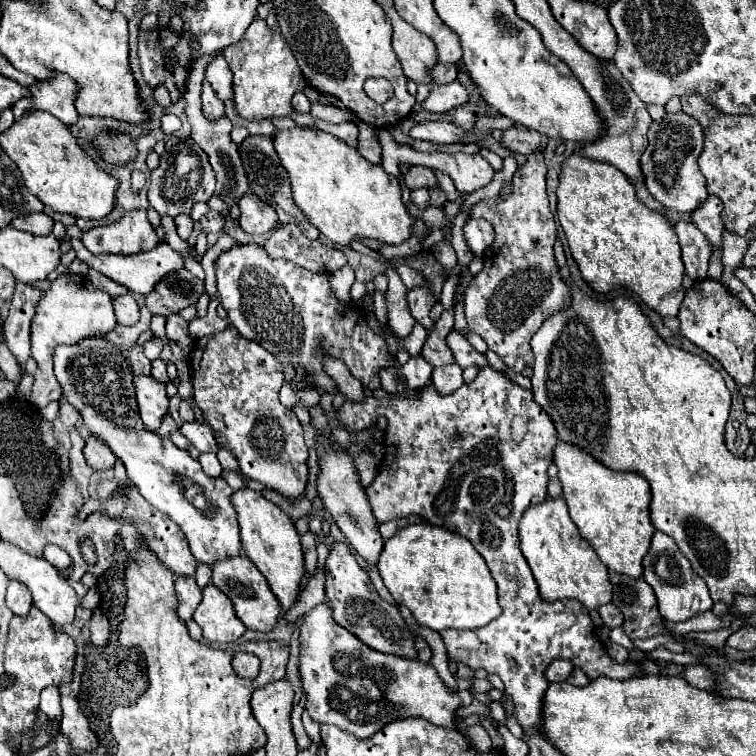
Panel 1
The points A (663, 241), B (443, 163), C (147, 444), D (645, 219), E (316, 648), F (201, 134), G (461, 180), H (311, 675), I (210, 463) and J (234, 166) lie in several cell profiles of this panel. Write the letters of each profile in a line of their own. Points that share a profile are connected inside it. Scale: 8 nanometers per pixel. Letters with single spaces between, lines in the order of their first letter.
A D
B G
C
E H
F J
I

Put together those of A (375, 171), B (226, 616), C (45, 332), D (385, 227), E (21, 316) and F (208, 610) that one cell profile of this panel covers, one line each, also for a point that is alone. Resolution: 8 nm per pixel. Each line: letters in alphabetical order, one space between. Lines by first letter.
A D
B F
C
E

